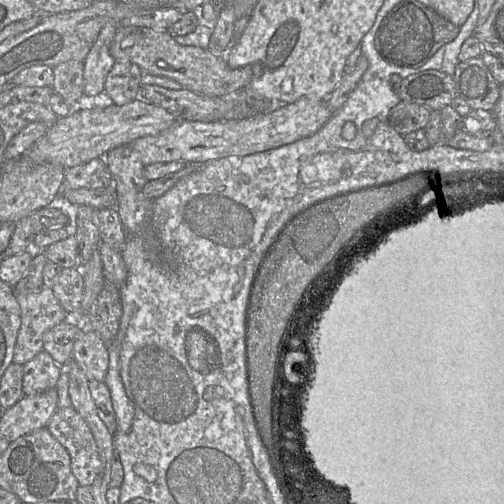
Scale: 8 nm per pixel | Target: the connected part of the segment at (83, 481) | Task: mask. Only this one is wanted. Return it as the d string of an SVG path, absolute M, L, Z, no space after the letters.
M73 407L57 408L46 429L69 453L78 484L90 487L100 471L101 460L86 421Z

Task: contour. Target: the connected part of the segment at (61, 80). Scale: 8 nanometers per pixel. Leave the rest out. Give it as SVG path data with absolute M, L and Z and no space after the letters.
M67 61L53 68L52 89L70 105L84 94L84 62Z

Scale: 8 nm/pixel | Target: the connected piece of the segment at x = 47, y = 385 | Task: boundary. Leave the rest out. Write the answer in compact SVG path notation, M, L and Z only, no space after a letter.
M41 351L23 365L22 390L24 397L32 397L55 388L61 367L50 354Z

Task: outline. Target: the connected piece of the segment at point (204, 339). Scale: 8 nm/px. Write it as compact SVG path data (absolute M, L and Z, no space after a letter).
M192 329L186 335L186 350L189 364L193 369L201 373L209 373L218 365L218 350L213 347L213 340L204 331L200 329Z

